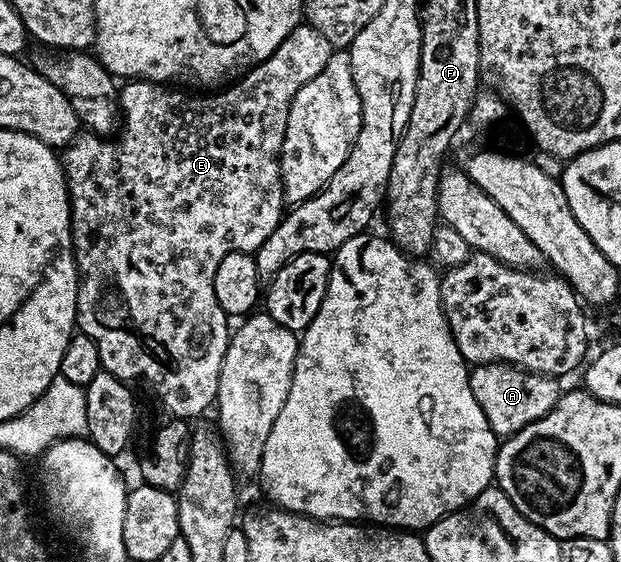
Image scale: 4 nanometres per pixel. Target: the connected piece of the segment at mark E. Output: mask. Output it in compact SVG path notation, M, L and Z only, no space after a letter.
M302 22L280 43L278 50L270 54L270 58L245 72L239 80L223 90L216 90L211 94L189 94L172 86L154 84L150 80L128 80L125 88L123 85L118 92L122 117L120 141L115 144L115 139L112 138L80 134L63 149L64 177L68 179L68 201L72 203L72 251L80 281L76 295L76 323L79 331L85 332L98 346L98 358L103 371L125 382L141 380L142 383L149 384L153 394L160 399L161 406L169 412L169 417L200 416L216 403L220 371L230 339L230 317L222 310L222 306L218 306L218 294L214 294L214 274L226 254L255 253L279 226L280 218L286 211L284 187L280 177L280 151L292 99L302 86L306 86L306 82L310 82L323 70L333 51L332 43L323 34L318 34L318 30L314 30L311 24Z

